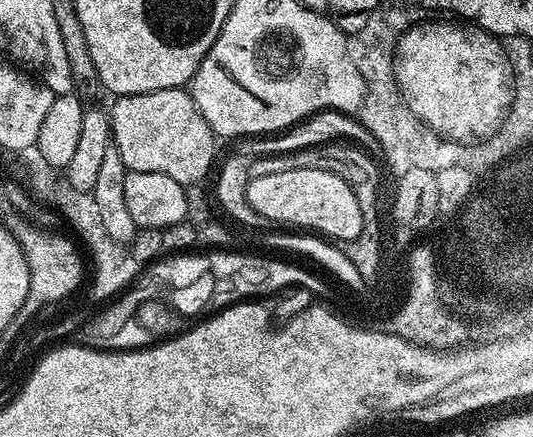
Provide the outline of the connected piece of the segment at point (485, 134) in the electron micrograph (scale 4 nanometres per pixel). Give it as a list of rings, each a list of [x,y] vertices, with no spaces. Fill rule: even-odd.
[[[419,21],[414,22],[412,26],[404,32],[401,37],[401,40],[398,41],[397,45],[397,53],[396,59],[394,61],[394,75],[397,78],[398,89],[401,91],[401,95],[403,97],[407,97],[407,103],[412,104],[414,107],[414,112],[419,114],[423,117],[423,121],[431,127],[435,131],[435,133],[441,135],[445,139],[449,139],[451,142],[461,143],[461,144],[474,144],[482,142],[483,140],[491,137],[492,134],[496,133],[501,125],[503,125],[504,119],[508,115],[509,107],[512,105],[513,99],[513,83],[514,83],[514,68],[513,68],[513,60],[509,59],[508,54],[505,51],[505,44],[502,42],[500,38],[496,35],[490,35],[489,32],[482,29],[482,27],[476,25],[466,25],[464,22],[461,21],[453,21],[457,23],[419,23]]]

